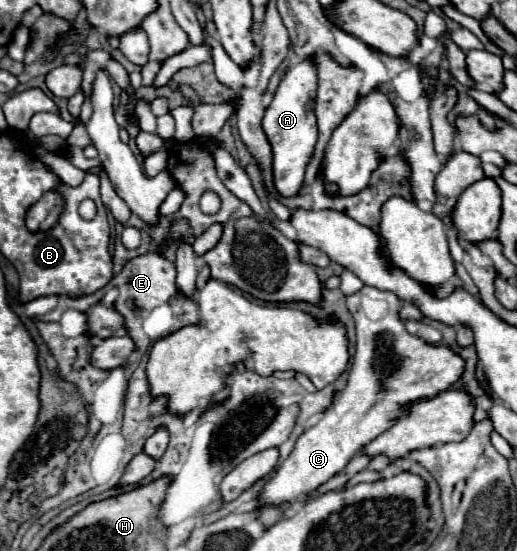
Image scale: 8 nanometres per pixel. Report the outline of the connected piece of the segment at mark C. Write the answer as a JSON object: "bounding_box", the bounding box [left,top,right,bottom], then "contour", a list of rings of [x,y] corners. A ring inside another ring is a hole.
{"bounding_box":[258,286,464,506],"contour":[[[364,286],[346,298],[346,306],[356,322],[356,354],[346,388],[336,394],[336,402],[310,426],[296,442],[292,454],[258,494],[260,506],[286,506],[302,494],[314,492],[320,484],[338,474],[368,442],[380,436],[404,412],[404,404],[432,398],[454,388],[462,378],[464,360],[448,346],[434,348],[410,336],[398,318],[402,302],[392,292]]]}

